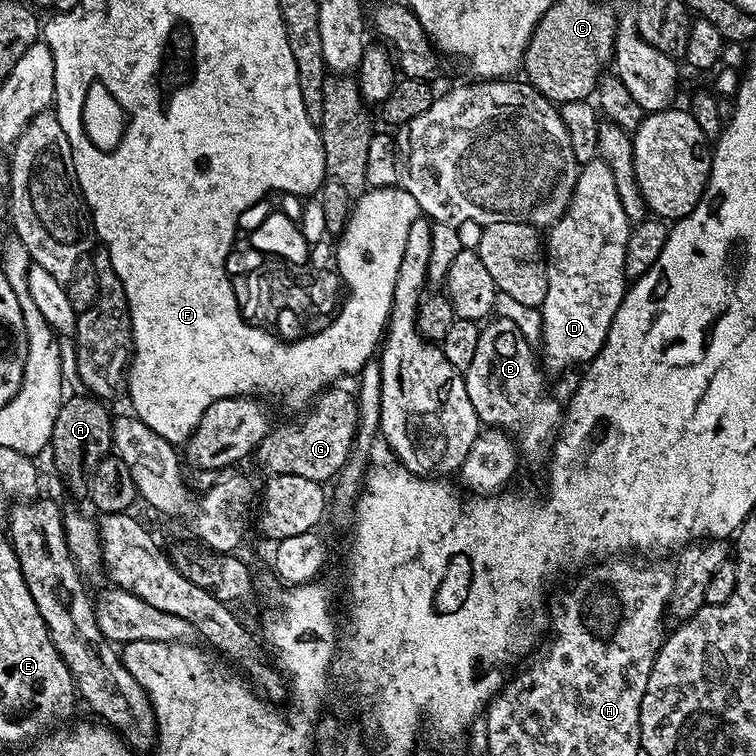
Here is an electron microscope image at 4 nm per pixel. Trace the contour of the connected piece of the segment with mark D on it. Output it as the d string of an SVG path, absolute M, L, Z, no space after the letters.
M599 158L591 160L589 164L583 165L580 169L580 173L576 179L576 185L574 186L574 194L570 198L568 209L565 210L563 218L557 220L556 223L552 225L546 236L548 281L546 282L545 302L539 307L539 312L541 316L541 334L543 336L542 349L544 348L544 356L548 359L550 367L568 368L571 364L586 366L600 353L602 346L606 342L606 334L610 330L610 322L614 322L614 314L618 310L618 306L622 302L626 291L626 277L623 262L626 259L626 246L629 231L630 222L626 218L626 210L622 210L622 202L618 198L618 186L614 186L614 174L610 174L610 168L606 166L606 162L602 162Z

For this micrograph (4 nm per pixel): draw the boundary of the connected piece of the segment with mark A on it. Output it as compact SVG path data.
M91 394L69 395L61 403L58 418L54 422L50 453L64 484L76 496L88 495L91 472L113 451L112 421L113 413L108 413L103 403Z

